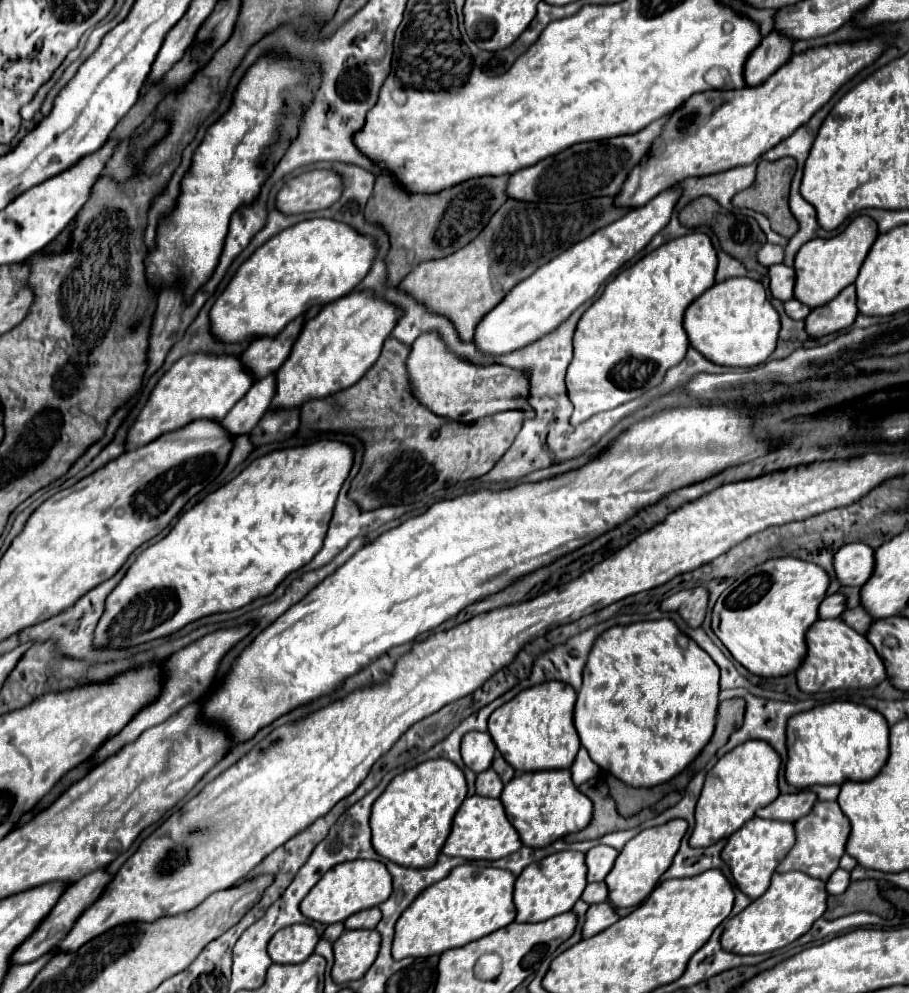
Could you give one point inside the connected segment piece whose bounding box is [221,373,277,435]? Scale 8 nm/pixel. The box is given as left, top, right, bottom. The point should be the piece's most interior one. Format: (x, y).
(246, 415)

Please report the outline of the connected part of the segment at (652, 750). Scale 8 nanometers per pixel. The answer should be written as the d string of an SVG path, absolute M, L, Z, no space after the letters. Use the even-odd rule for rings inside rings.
M671 619L615 625L597 639L583 671L583 687L575 705L581 745L601 769L631 787L661 785L681 773L701 753L715 729L719 667L695 641L689 641L687 657L677 643L679 635L681 631Z

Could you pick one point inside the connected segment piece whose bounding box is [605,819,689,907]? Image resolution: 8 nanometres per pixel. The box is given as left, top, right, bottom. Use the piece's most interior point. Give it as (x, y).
(647, 856)

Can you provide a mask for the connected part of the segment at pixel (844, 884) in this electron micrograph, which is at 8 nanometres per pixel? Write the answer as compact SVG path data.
M837 869L837 871L829 877L829 881L827 881L827 893L831 893L831 895L841 895L841 893L847 891L849 885L851 885L851 875L849 875L849 871Z

